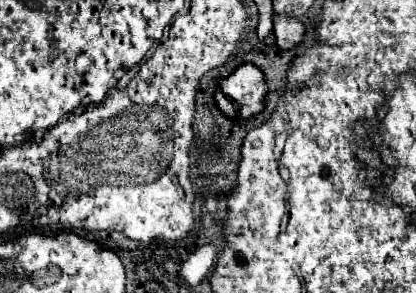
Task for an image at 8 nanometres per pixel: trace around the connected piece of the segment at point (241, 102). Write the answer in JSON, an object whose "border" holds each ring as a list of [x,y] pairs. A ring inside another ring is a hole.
{"border":[[[242,64],[228,78],[220,80],[214,96],[226,118],[256,116],[264,110],[264,74],[254,64]]]}

